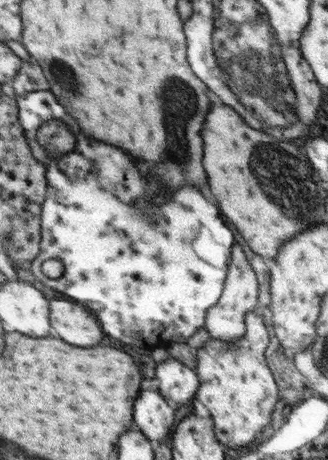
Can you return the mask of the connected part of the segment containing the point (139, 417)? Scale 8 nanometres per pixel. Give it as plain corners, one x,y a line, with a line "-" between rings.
158,389
142,390
140,398
136,398
136,426
152,444
170,434
173,412
174,407

